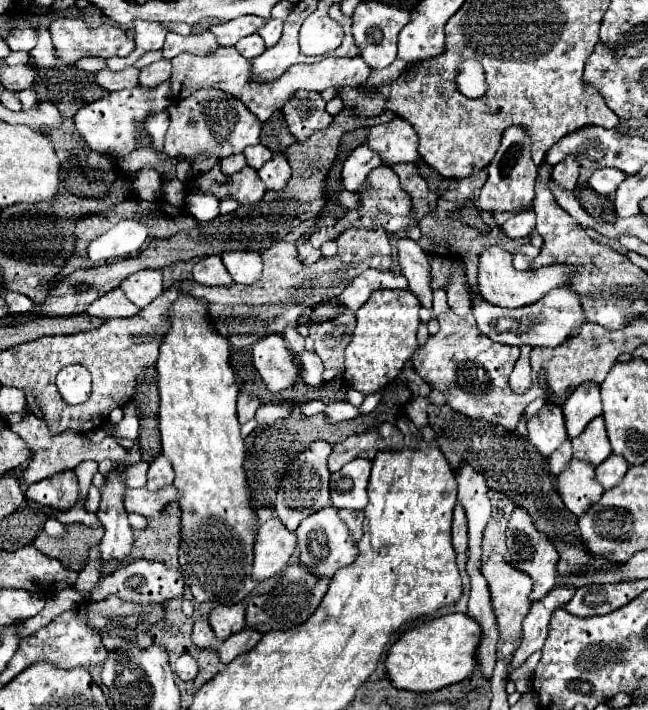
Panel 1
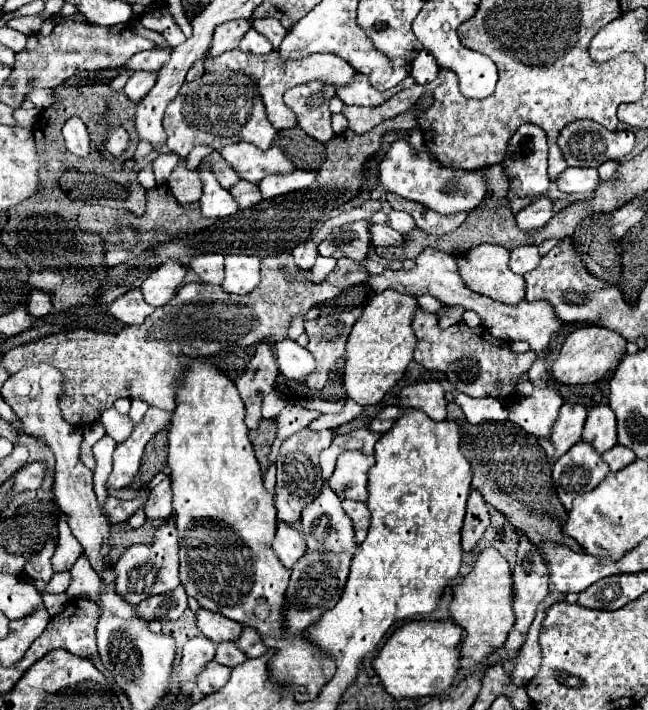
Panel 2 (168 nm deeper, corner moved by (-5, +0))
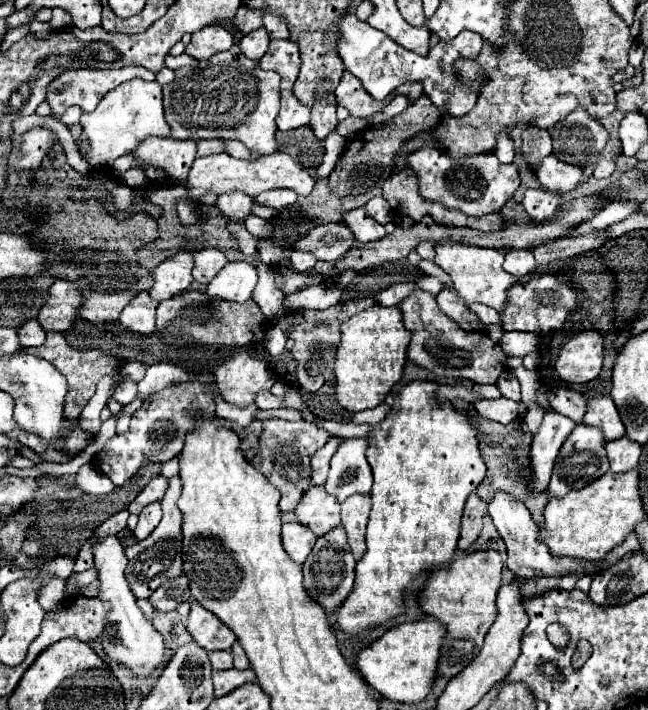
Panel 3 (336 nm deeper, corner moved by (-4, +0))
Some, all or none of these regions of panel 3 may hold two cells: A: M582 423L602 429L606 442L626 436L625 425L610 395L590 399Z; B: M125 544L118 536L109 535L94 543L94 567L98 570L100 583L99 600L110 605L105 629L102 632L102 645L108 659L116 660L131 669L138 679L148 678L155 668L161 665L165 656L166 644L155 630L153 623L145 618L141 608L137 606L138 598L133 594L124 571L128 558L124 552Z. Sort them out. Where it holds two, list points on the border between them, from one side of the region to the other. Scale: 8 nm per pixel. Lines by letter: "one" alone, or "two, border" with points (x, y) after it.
A: one
B: one

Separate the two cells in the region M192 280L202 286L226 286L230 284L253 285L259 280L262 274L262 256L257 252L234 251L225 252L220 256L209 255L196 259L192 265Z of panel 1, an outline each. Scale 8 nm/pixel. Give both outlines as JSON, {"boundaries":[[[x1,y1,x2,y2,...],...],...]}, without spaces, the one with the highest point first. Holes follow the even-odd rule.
{"boundaries":[[[234,251,220,255,232,282,238,285,253,285,262,274,262,256,257,252]],[[209,255,196,259,192,265,192,280,202,286,226,286,233,284,220,256]]]}

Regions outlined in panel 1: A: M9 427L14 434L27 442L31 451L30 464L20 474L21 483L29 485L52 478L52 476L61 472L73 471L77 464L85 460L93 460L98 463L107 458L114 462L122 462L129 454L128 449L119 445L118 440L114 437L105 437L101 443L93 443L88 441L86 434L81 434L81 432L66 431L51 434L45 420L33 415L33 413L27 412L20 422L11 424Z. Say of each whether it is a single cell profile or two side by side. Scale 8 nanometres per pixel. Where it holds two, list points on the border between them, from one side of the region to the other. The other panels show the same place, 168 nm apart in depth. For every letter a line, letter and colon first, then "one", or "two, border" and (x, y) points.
A: one

